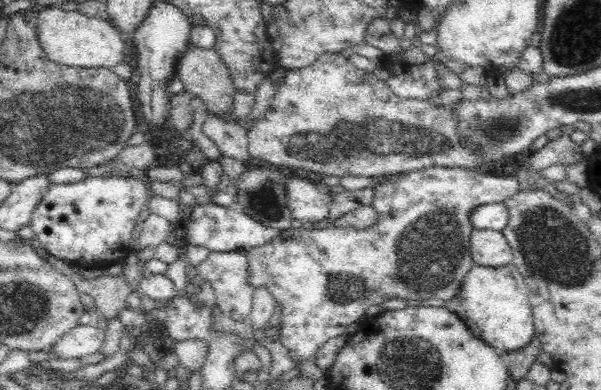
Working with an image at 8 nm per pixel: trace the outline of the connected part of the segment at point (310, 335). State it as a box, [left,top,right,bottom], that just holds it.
[247,153,526,362]

